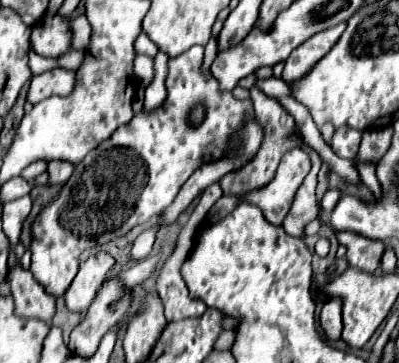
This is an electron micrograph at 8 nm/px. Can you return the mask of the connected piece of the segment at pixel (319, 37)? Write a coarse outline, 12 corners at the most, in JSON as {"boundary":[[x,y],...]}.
{"boundary":[[345,22],[305,40],[285,60],[283,80],[295,80],[339,40]]}

